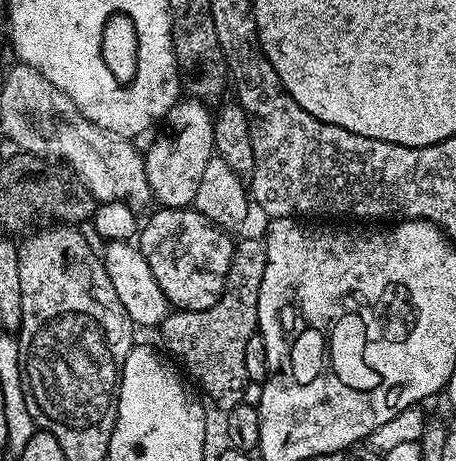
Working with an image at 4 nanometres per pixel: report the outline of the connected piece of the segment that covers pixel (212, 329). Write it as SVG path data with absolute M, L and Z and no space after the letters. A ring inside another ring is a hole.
M240 239L219 301L209 310L171 310L157 328L164 346L187 367L186 375L203 387L202 395L207 395L220 410L242 404L246 397L243 395L249 381L245 374L245 345L259 327L257 302L266 265L267 245L262 239Z

